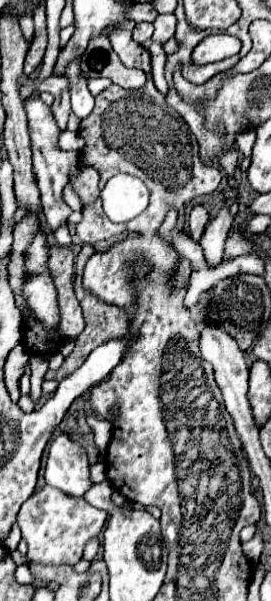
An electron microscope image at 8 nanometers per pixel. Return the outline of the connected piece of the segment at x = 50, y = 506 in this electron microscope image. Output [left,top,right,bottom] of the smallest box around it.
[18,484,106,566]

